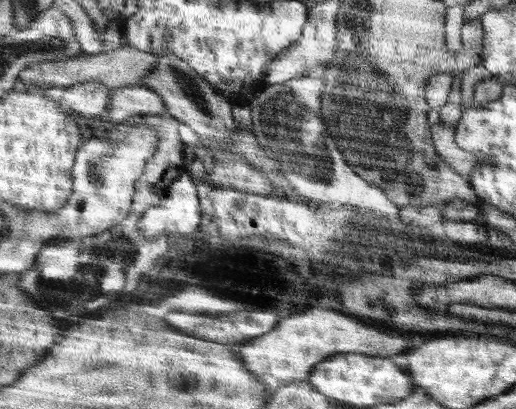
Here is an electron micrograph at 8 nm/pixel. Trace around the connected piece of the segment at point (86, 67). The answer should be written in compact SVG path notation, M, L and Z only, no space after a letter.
M121 45L120 48L112 50L112 52L93 55L82 54L72 59L35 63L22 72L20 78L26 89L32 87L40 87L40 89L68 88L94 80L101 86L112 90L126 88L126 86L138 86L142 79L146 79L150 72L154 71L154 65L156 65L156 56L152 56L152 53L131 48L130 45Z

